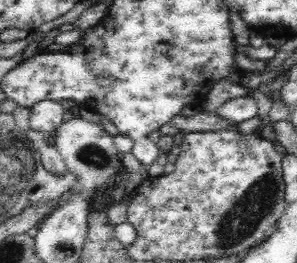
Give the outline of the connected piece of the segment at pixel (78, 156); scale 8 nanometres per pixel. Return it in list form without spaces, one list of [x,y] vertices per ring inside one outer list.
[[[74,117],[60,125],[55,131],[52,144],[56,146],[56,149],[60,152],[60,155],[65,161],[67,171],[72,173],[75,181],[72,183],[72,187],[57,199],[58,203],[52,205],[52,207],[48,209],[48,213],[44,213],[44,215],[36,221],[36,225],[34,225],[36,229],[40,229],[45,219],[52,212],[56,211],[56,209],[64,205],[72,194],[81,192],[82,190],[94,191],[103,185],[107,185],[110,180],[111,182],[114,181],[114,179],[116,179],[114,177],[118,177],[118,175],[121,176],[121,174],[125,172],[121,156],[114,145],[113,136],[107,131],[104,131],[102,126],[82,120],[80,117]]]

